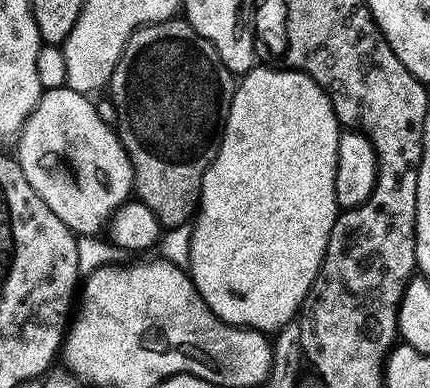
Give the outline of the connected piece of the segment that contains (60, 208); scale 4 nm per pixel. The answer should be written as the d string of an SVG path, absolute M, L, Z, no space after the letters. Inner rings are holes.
M68 86L46 89L23 123L17 141L17 159L29 186L37 190L49 210L53 210L53 214L57 214L57 218L76 234L98 233L98 228L110 221L112 212L133 192L130 158L119 140L119 133L110 123L107 125L103 121L98 107L87 100L90 99L84 93Z

